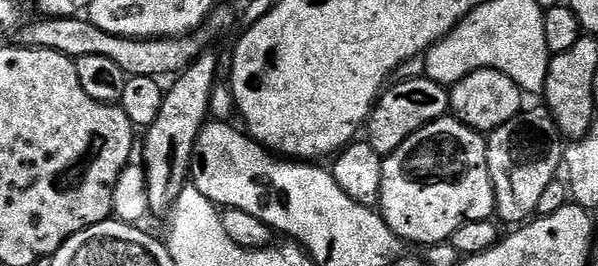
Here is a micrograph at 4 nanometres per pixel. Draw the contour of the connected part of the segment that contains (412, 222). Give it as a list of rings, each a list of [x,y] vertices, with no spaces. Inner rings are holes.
[[[442,118],[431,122],[427,126],[423,126],[419,130],[415,130],[415,134],[411,134],[411,138],[407,138],[407,142],[403,142],[403,146],[396,148],[391,155],[384,157],[381,161],[381,165],[383,166],[383,182],[381,183],[381,195],[379,197],[379,211],[383,219],[387,222],[387,226],[403,242],[409,243],[410,240],[413,244],[428,246],[452,241],[455,230],[459,230],[459,226],[463,226],[467,222],[479,222],[480,220],[490,219],[494,215],[497,203],[495,202],[495,194],[493,193],[491,174],[487,166],[488,149],[489,146],[486,137],[482,133],[469,128],[462,120],[456,118]]]

